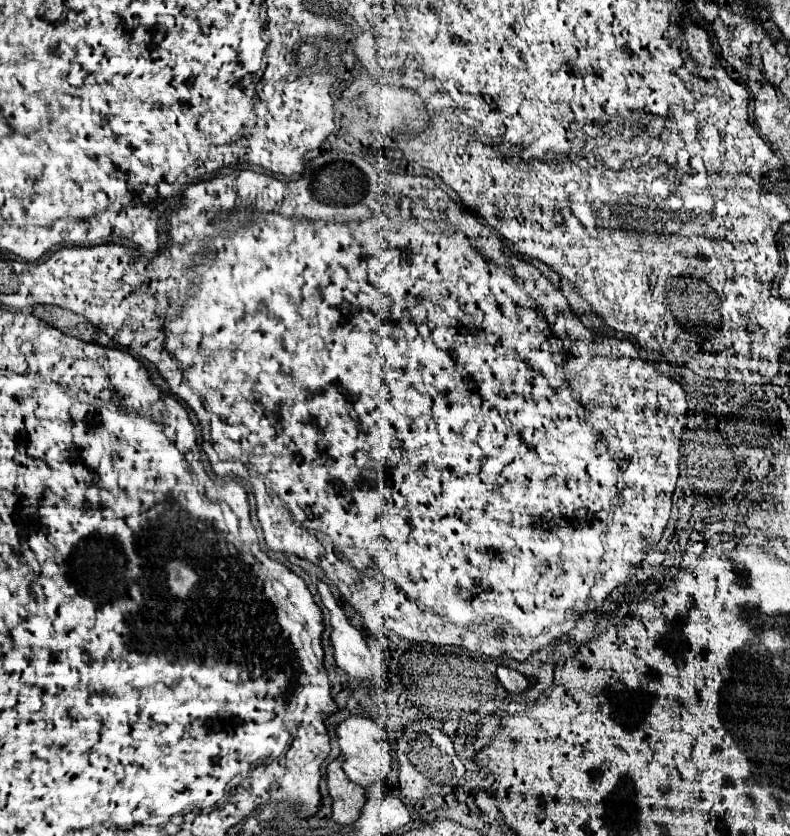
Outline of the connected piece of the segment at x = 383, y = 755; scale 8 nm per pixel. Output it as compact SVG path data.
M350 716L348 720L338 724L338 746L344 758L344 772L352 782L358 782L364 790L386 782L392 770L392 756L390 756L390 742L388 732L382 730L372 718L368 716Z

